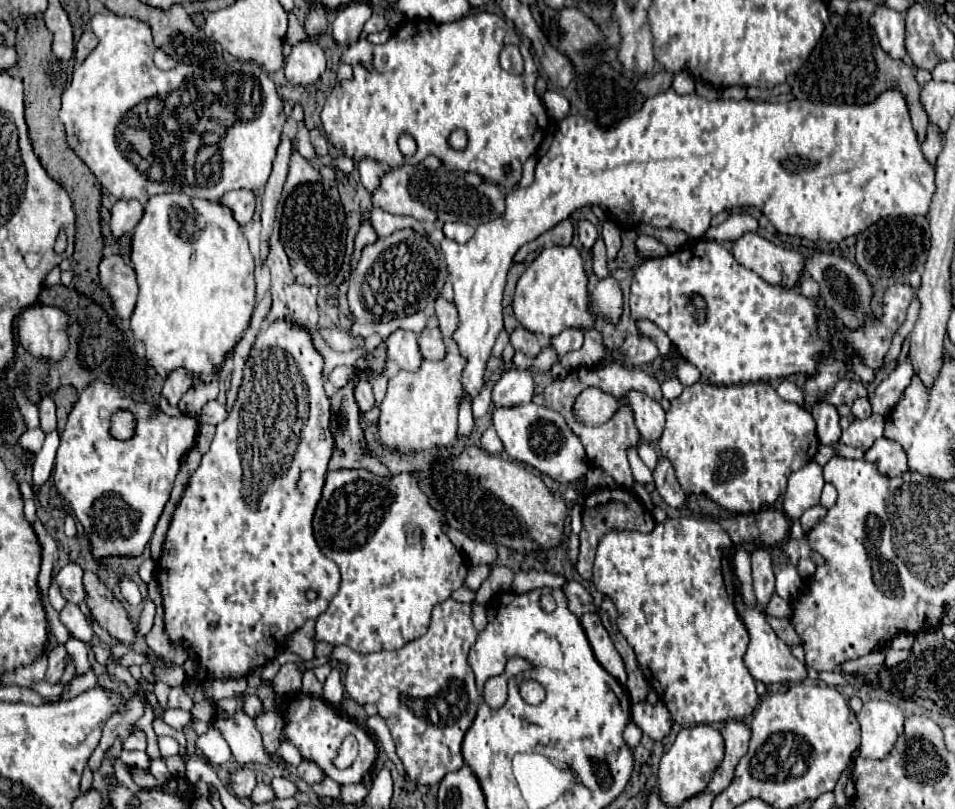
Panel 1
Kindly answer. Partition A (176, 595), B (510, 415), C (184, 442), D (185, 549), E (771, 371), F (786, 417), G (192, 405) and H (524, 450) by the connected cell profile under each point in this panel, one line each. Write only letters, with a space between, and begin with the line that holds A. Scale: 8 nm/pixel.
A D
B H
C
E
F
G

